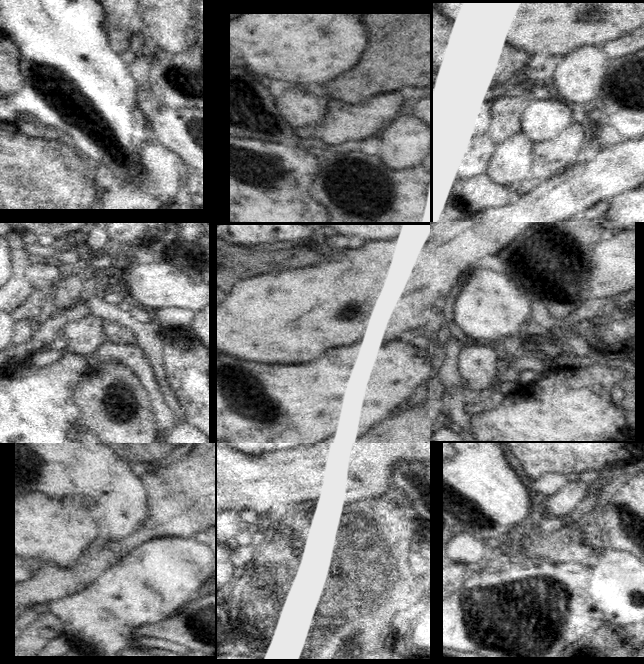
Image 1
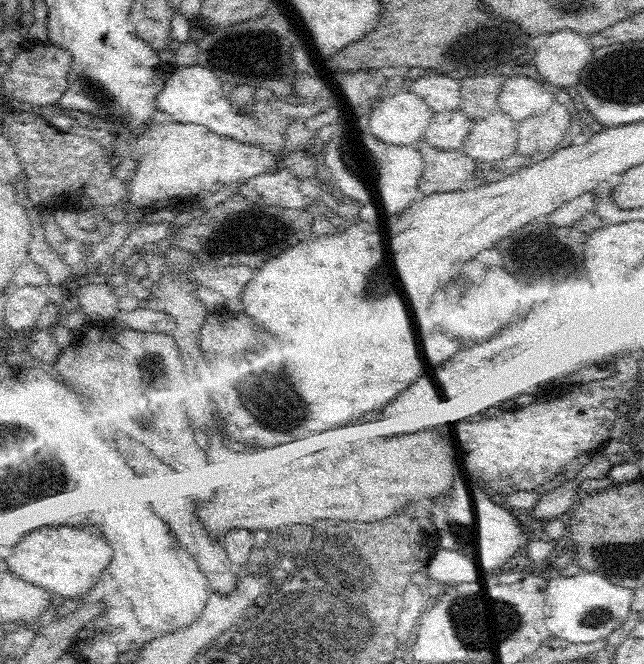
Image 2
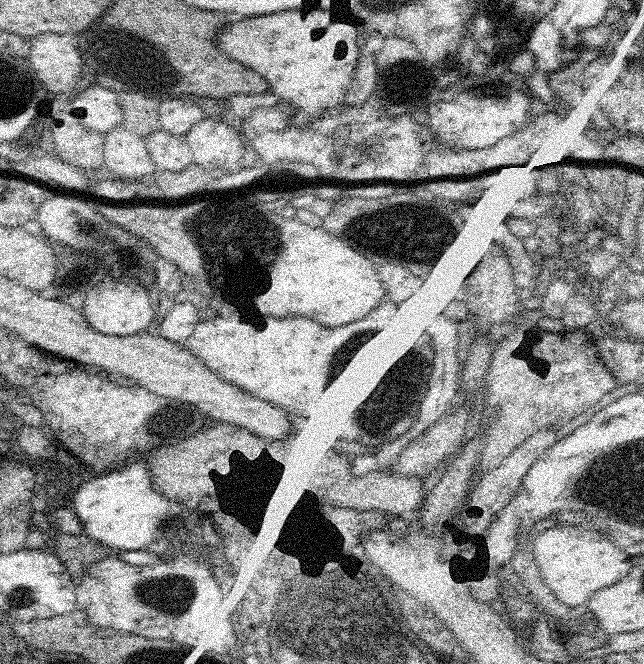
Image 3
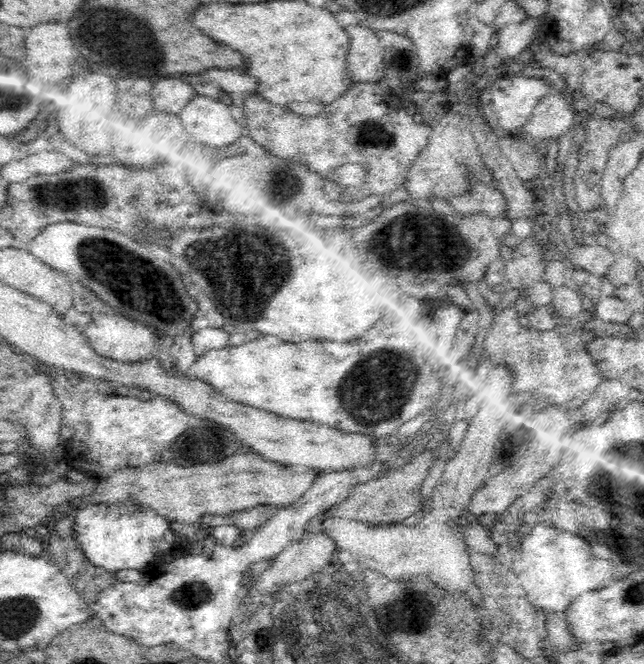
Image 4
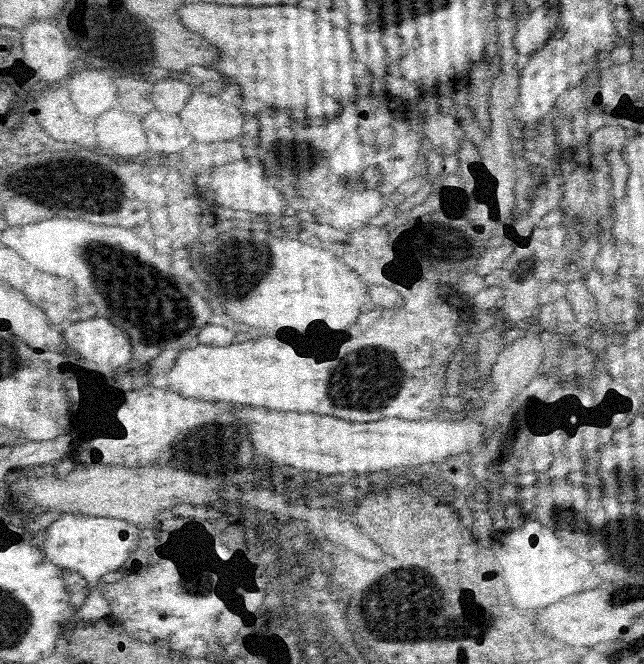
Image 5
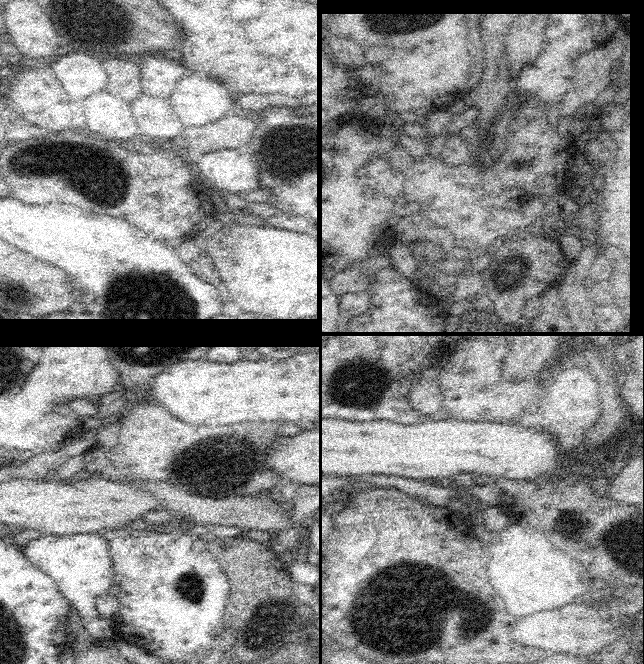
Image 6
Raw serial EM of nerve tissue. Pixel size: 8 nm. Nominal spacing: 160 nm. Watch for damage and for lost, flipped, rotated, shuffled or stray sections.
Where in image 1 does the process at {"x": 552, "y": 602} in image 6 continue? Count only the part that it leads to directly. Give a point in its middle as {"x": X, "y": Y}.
{"x": 56, "y": 530}

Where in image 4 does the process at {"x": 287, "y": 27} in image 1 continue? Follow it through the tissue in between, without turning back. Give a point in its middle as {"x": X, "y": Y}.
{"x": 300, "y": 55}

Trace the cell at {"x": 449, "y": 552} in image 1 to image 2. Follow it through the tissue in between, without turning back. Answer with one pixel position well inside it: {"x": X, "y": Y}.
{"x": 445, "y": 567}

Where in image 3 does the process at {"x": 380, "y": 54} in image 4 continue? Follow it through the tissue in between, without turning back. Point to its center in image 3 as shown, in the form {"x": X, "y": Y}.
{"x": 363, "y": 85}

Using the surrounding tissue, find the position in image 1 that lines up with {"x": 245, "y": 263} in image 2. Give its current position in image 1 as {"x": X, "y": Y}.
{"x": 225, "y": 285}

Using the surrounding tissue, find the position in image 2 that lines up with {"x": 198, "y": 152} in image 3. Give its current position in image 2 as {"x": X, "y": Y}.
{"x": 424, "y": 124}

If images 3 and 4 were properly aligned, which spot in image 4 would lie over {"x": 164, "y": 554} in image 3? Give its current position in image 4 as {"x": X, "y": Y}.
{"x": 174, "y": 566}

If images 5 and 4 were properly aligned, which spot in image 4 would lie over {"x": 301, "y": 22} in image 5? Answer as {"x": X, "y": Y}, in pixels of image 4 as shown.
{"x": 295, "y": 18}

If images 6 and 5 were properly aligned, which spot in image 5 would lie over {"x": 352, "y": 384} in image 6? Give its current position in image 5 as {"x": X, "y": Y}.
{"x": 354, "y": 381}

